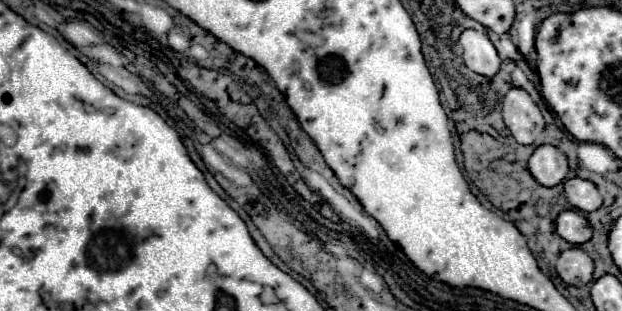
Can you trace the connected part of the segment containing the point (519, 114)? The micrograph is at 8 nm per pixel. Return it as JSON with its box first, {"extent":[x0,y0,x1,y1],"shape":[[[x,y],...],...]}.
{"extent":[503,89,545,145],"shape":[[[511,89],[503,101],[503,121],[521,145],[531,145],[543,131],[545,121],[537,103],[523,89]]]}

